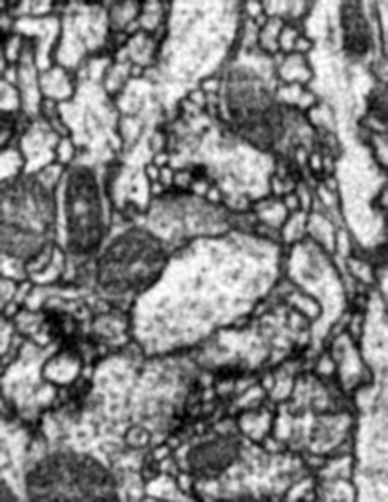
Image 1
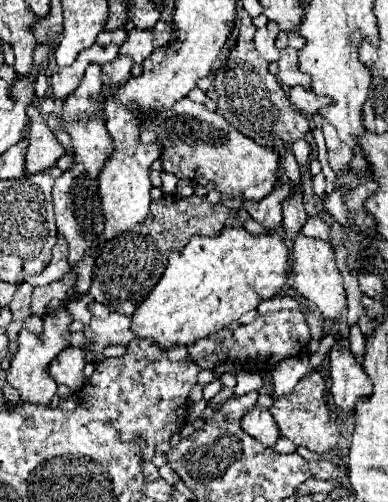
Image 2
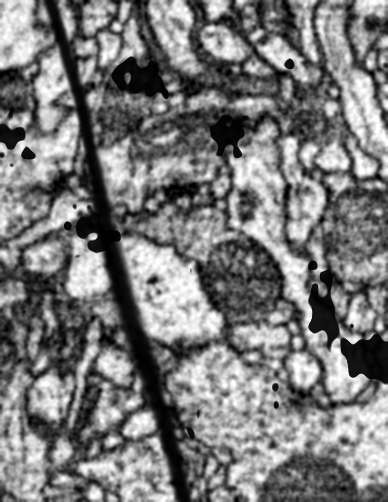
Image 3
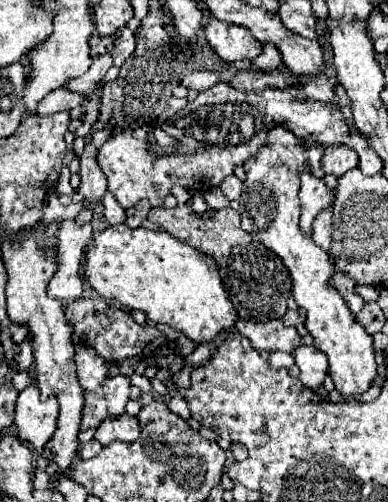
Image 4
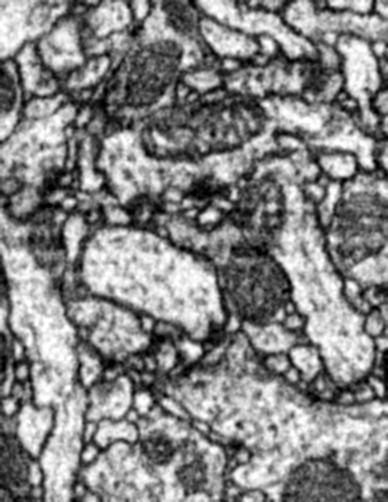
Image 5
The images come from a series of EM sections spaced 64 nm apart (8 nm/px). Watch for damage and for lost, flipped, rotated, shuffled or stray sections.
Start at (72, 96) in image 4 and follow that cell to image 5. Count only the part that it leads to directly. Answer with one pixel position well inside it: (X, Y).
(42, 107)

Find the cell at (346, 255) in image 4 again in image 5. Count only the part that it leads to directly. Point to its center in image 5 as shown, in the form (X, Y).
(363, 241)

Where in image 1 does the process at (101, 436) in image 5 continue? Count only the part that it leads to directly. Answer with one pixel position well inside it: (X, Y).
(258, 424)

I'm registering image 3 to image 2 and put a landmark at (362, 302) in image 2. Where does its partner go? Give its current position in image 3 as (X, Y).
(42, 297)

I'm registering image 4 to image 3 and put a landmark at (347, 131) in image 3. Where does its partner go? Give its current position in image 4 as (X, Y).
(356, 128)

